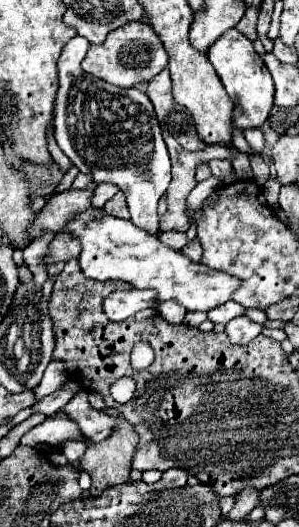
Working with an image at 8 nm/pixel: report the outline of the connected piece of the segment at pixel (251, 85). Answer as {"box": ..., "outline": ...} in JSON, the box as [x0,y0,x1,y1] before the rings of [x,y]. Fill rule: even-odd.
{"box":[207,29,275,129],"outline":[[[229,29],[229,31],[225,31],[225,35],[221,35],[217,39],[217,43],[213,43],[207,49],[207,57],[209,57],[211,65],[215,67],[227,95],[235,103],[235,111],[233,111],[235,127],[239,127],[239,129],[261,127],[267,121],[267,115],[273,107],[275,87],[273,87],[271,73],[267,71],[261,55],[253,49],[253,43],[237,29]]]}

